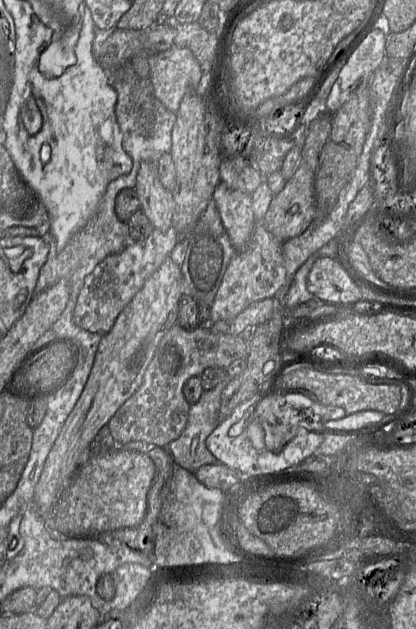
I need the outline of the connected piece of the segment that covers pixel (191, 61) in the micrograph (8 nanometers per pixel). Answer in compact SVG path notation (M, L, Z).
M174 47L148 58L150 81L156 100L169 111L177 113L183 96L190 88L197 88L203 71L193 52L188 48Z

